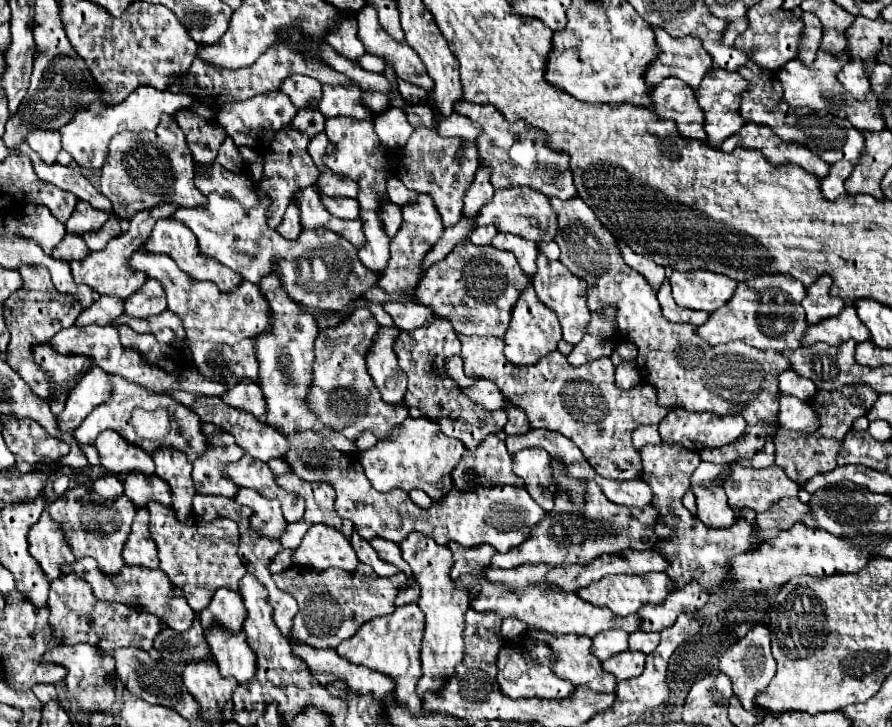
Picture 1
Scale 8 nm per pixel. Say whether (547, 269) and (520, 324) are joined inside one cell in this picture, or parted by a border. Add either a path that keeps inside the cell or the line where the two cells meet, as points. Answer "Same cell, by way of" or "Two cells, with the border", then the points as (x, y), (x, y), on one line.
Two cells, with the border (531, 283), (539, 301), (556, 313), (562, 329), (563, 339)

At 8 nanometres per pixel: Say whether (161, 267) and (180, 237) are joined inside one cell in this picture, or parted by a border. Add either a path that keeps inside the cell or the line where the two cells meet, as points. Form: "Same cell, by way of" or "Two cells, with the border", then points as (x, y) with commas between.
Two cells, with the border (148, 252), (166, 254), (190, 278), (199, 281), (215, 282), (215, 285), (225, 293), (238, 288), (243, 280)

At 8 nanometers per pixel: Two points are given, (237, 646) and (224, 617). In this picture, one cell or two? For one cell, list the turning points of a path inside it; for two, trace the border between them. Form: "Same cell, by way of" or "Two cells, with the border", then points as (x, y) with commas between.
Two cells, with the border (206, 632), (209, 632), (213, 629), (222, 629), (225, 633), (236, 635), (242, 631)

